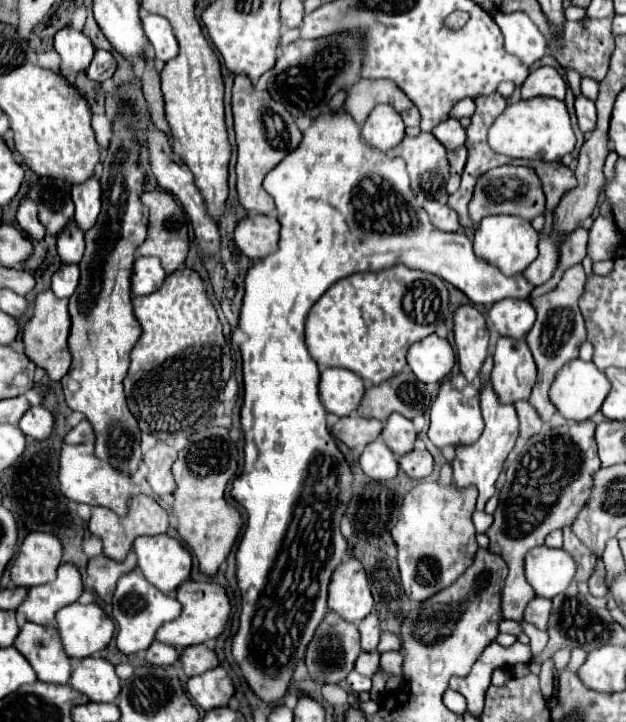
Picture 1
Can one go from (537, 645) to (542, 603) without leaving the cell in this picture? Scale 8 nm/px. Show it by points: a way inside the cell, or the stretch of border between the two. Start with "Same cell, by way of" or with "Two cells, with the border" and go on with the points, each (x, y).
Two cells, with the border (523, 619), (525, 619), (527, 622), (530, 622), (531, 624), (534, 624), (537, 628), (540, 628), (541, 630), (546, 630)

